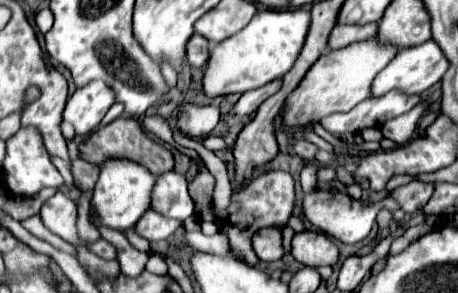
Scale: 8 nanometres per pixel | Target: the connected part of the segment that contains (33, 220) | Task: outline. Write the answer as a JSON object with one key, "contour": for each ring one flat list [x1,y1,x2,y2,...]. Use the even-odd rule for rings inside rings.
{"contour":[[38,215,24,219,24,221,22,221,22,225,24,225,32,235,36,235,36,237,40,237,40,239,44,239,44,241,52,243,54,247,58,247,58,249,62,249,62,251,68,251,68,253,76,255,76,253,74,253,74,247,72,247,70,243,66,243,64,239,60,239,58,235,50,233,50,231,44,227,44,223,42,223,42,219,40,219]]}

